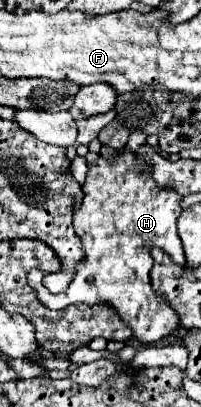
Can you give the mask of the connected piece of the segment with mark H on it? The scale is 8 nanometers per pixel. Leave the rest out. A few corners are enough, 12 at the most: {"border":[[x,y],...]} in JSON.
{"border":[[129,151],[89,167],[73,227],[85,263],[39,303],[105,303],[141,345],[177,315],[151,289],[151,249],[185,267],[181,195]]}

